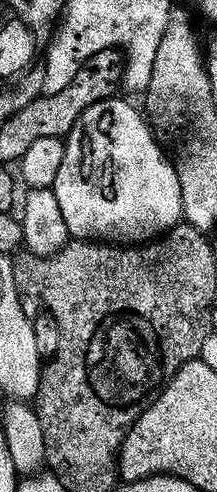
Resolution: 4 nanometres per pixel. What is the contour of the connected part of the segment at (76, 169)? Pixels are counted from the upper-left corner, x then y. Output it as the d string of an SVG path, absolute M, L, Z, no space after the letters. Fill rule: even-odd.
M121 99L104 100L91 106L91 110L87 110L87 114L75 122L64 141L63 162L52 190L59 199L72 239L139 246L158 239L184 219L181 183L174 161L168 160L164 150L157 145L158 137L148 119Z

